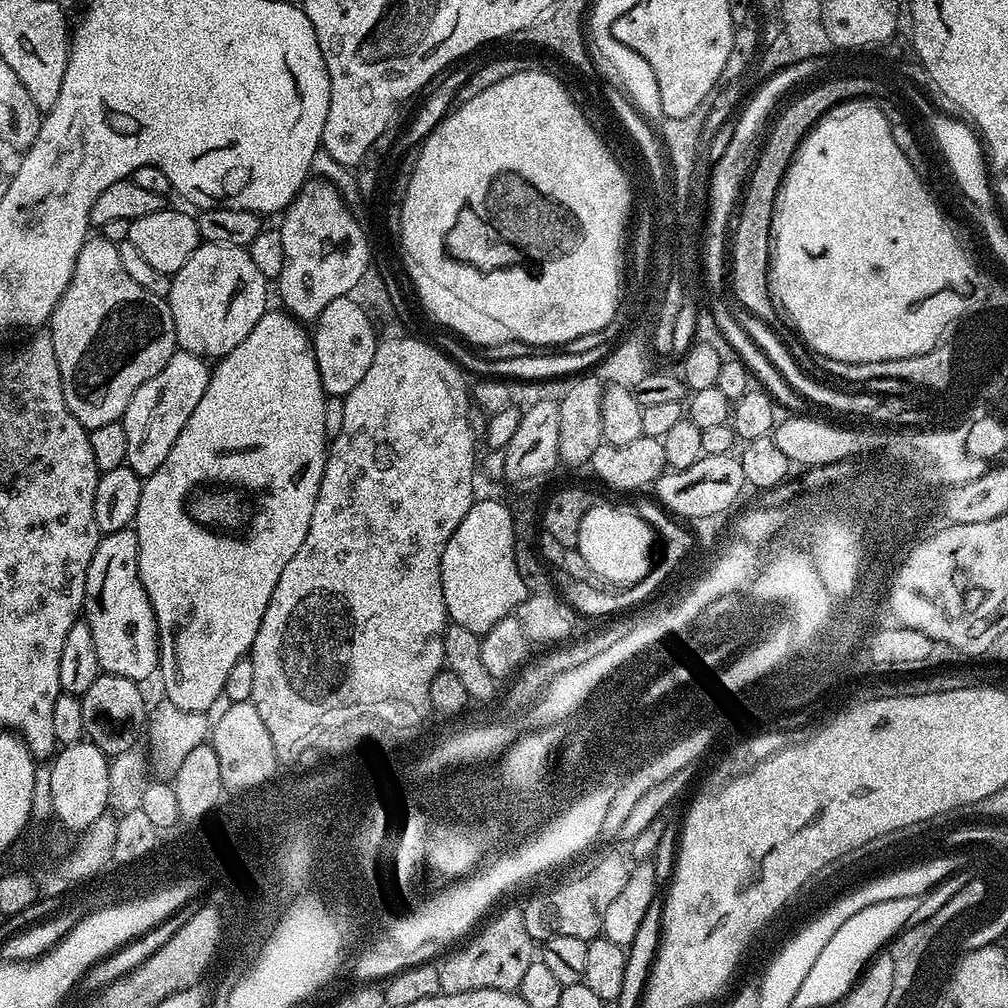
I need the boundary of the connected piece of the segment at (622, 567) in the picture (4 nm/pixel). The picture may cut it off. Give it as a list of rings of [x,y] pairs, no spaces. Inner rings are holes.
[[[596,502],[582,518],[575,551],[584,568],[586,566],[594,575],[609,580],[604,582],[612,586],[627,586],[638,583],[652,569],[652,540],[651,526],[631,507],[619,508],[616,504]]]

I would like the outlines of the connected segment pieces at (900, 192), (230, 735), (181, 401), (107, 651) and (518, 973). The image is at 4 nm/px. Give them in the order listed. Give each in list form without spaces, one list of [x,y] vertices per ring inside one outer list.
[[[857,98],[854,100],[845,100],[839,108],[831,108],[825,116],[808,131],[808,136],[802,143],[800,149],[796,151],[796,156],[792,160],[792,165],[788,167],[788,173],[784,176],[784,181],[780,187],[780,193],[776,196],[776,215],[774,217],[774,251],[770,261],[770,284],[774,289],[775,299],[778,301],[779,307],[786,315],[792,319],[792,324],[796,327],[796,332],[805,340],[806,343],[812,347],[811,351],[818,355],[825,355],[826,358],[834,358],[839,362],[846,363],[870,363],[873,366],[879,365],[881,362],[880,356],[883,358],[891,357],[906,357],[924,355],[927,353],[933,338],[942,338],[945,335],[946,326],[952,324],[952,316],[958,314],[958,310],[969,299],[970,294],[975,293],[976,283],[973,280],[972,267],[964,261],[964,258],[959,255],[959,249],[953,242],[949,231],[944,224],[940,224],[940,216],[934,215],[934,210],[930,205],[932,196],[930,192],[924,188],[920,188],[920,175],[921,173],[915,168],[914,165],[908,161],[906,154],[902,154],[902,150],[898,150],[898,142],[894,142],[894,134],[890,134],[890,124],[883,116],[882,111],[879,110],[875,102],[868,98]]]
[[[251,701],[228,704],[225,709],[210,730],[210,743],[218,756],[224,787],[230,792],[248,792],[263,787],[275,777],[280,759],[270,732]]]
[[[177,350],[150,382],[138,386],[122,417],[126,430],[126,467],[134,470],[134,474],[147,478],[166,462],[166,454],[170,454],[174,442],[178,442],[182,426],[190,422],[194,406],[198,406],[202,394],[206,394],[209,375],[210,364],[205,357]]]
[[[132,528],[101,535],[86,574],[82,620],[90,626],[90,634],[94,634],[94,654],[98,654],[101,673],[109,672],[137,682],[145,682],[144,680],[151,676],[153,679],[157,675],[160,666],[160,643],[156,633],[156,619],[150,606],[150,598],[138,574],[138,538]]]
[[[519,907],[504,908],[465,948],[439,961],[438,982],[441,993],[449,996],[466,994],[470,990],[516,992],[537,952],[537,945],[526,931],[523,911]]]

